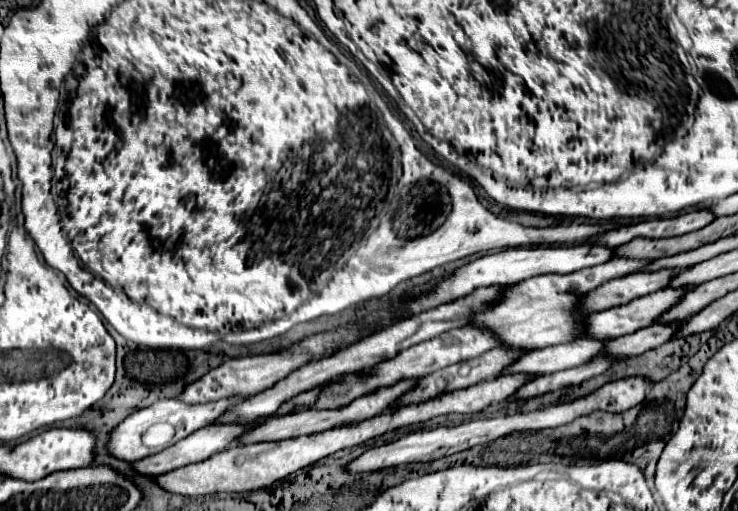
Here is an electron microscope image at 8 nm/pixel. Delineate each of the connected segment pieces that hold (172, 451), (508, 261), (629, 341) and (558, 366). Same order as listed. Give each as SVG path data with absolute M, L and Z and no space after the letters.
M255 418L253 422L231 422L231 424L211 424L211 426L203 426L199 430L195 430L193 434L189 434L187 438L179 440L175 446L171 448L165 448L163 452L157 452L153 456L147 456L139 462L133 464L133 470L139 472L139 474L149 474L149 476L159 476L159 474L165 474L169 470L175 470L175 468L183 468L187 464L193 464L193 462L201 462L201 460L207 460L211 458L213 454L217 452L223 452L231 446L237 446L239 444L239 438L255 428L259 428L261 424L265 422L265 418Z
M571 244L571 246L541 246L541 248L507 248L503 252L497 252L497 254L489 254L489 256L483 256L467 266L461 266L459 270L453 272L451 278L447 278L445 282L441 282L431 294L425 294L421 296L419 300L411 302L409 304L409 316L411 314L419 314L423 312L423 304L425 304L425 310L427 308L433 308L433 306L439 306L443 302L449 302L449 300L455 300L459 296L465 296L469 294L471 290L479 288L479 286L491 286L491 284L517 284L521 280L527 280L531 276L539 276L539 274L569 274L569 272L575 272L575 270L583 270L583 268L591 268L591 266L597 266L597 264L605 264L609 262L611 258L615 256L615 252L611 248L603 248L601 244Z
M673 320L671 324L645 326L633 334L619 336L619 338L611 340L605 348L605 354L611 354L615 358L631 358L631 356L643 354L647 350L653 350L653 348L669 342L673 338L673 334L679 332L679 328L683 324L685 324L683 320Z
M591 336L559 344L559 346L547 346L541 350L533 350L525 356L521 356L519 362L511 364L509 372L529 372L529 374L553 374L559 370L575 368L579 364L585 364L587 360L599 356L603 352L603 346L607 340L597 340Z

